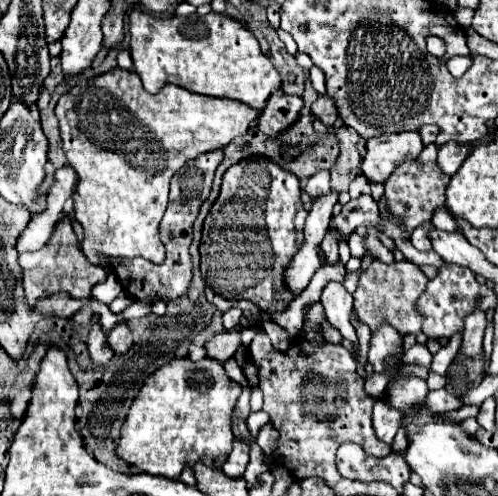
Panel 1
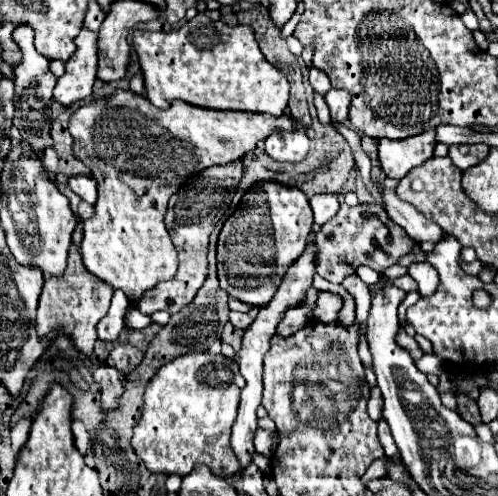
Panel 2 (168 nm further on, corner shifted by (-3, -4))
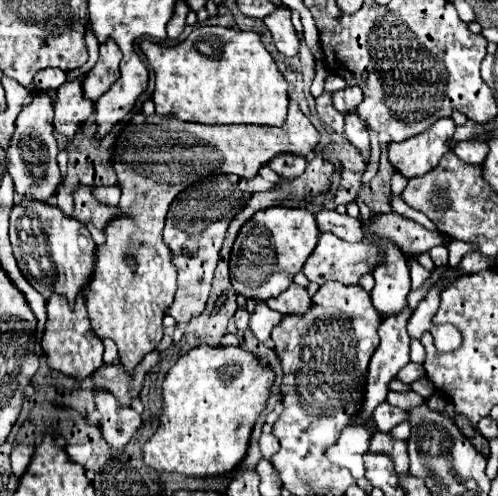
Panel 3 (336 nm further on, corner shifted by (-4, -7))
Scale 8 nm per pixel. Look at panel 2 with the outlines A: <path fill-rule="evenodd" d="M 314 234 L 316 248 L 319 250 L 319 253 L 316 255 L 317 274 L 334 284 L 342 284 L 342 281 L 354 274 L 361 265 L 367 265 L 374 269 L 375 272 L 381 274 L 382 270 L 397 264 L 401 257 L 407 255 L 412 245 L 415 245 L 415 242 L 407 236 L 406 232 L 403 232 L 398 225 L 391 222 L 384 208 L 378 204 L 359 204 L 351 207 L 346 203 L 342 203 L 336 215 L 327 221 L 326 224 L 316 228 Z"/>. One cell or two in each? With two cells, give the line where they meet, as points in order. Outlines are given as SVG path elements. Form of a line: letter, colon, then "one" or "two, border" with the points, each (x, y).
A: one

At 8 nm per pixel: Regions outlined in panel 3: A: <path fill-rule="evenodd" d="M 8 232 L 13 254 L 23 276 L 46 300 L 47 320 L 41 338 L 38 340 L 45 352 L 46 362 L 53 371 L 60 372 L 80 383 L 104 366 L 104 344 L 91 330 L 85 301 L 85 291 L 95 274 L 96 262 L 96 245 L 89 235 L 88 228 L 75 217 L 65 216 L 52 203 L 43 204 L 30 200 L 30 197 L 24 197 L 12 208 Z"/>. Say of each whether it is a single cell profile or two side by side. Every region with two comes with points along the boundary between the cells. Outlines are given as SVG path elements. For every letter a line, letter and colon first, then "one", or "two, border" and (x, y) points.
A: two, border (84, 294), (80, 294), (72, 305), (56, 293), (53, 293), (46, 300)

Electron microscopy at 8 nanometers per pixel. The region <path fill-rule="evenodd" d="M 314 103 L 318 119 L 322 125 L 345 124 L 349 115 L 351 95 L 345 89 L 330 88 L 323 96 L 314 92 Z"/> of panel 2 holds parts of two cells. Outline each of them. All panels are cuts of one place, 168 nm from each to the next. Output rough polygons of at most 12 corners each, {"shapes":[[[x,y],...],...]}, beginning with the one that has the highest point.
{"shapes":[[[330,88],[323,96],[333,123],[345,124],[350,93]],[[314,92],[314,103],[322,125],[333,123],[324,96]]]}

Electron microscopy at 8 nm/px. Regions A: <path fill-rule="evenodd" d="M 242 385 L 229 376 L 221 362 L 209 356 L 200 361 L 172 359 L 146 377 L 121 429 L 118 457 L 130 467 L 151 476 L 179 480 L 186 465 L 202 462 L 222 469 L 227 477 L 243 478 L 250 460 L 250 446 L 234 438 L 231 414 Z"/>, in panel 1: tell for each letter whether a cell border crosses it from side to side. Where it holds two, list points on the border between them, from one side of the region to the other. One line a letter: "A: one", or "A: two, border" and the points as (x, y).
A: two, border (234, 438), (231, 451), (222, 468)

